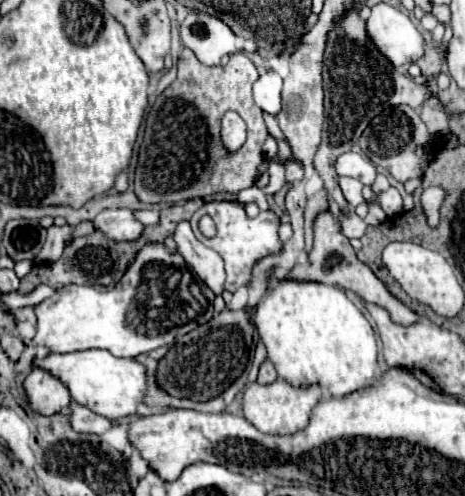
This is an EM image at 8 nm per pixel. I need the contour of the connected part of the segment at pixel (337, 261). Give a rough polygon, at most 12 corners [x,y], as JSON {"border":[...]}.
{"border":[[333,215],[315,221],[309,267],[291,281],[317,281],[355,291],[385,307],[393,321],[419,315],[385,289],[357,259]]}

